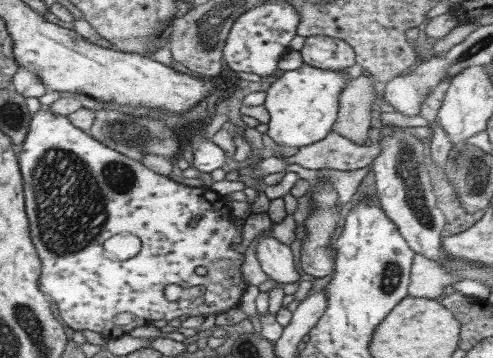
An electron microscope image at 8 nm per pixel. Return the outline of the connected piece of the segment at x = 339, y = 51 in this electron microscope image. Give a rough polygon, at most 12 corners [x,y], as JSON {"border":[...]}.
{"border":[[308,37],[304,64],[342,72],[357,63],[353,48],[334,37]]}

